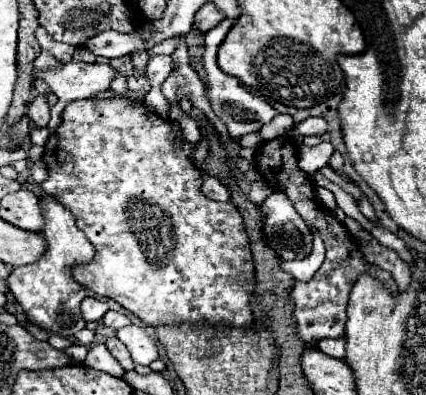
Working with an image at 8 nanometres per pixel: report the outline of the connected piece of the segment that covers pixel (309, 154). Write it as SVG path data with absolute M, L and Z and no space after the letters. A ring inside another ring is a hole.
M322 141L320 145L316 147L302 147L300 149L300 169L306 173L306 175L312 175L316 173L320 167L326 167L328 165L328 159L330 155L334 153L334 147L330 141Z

